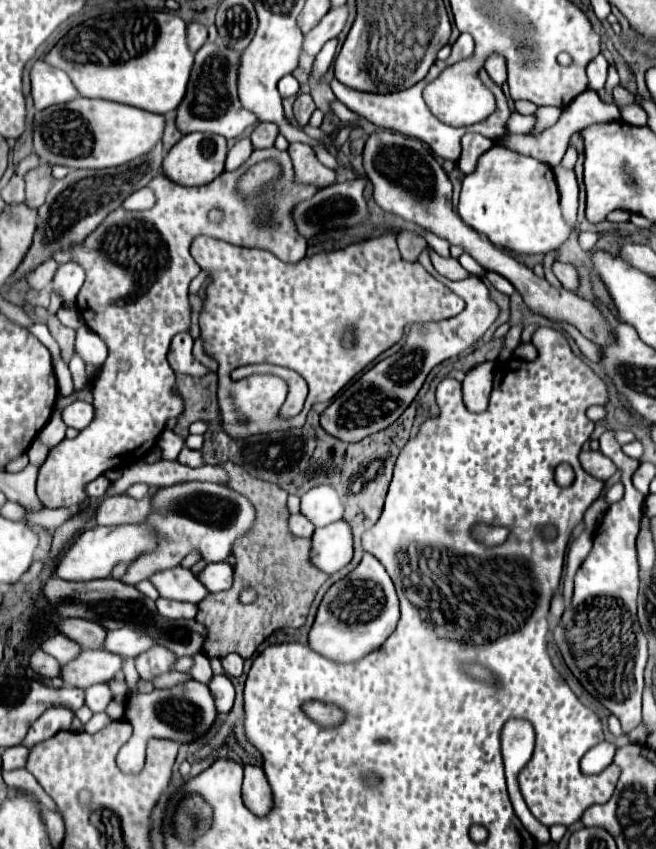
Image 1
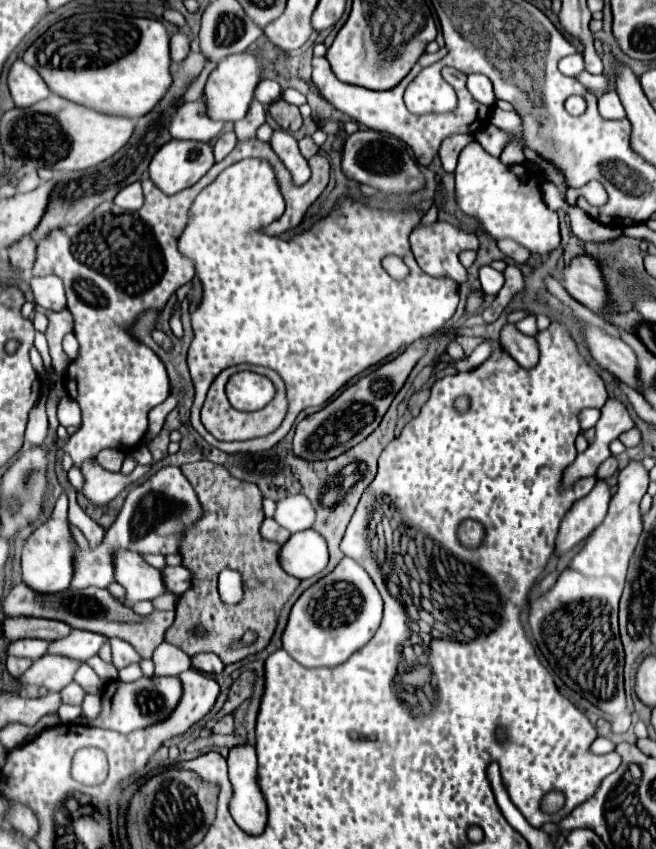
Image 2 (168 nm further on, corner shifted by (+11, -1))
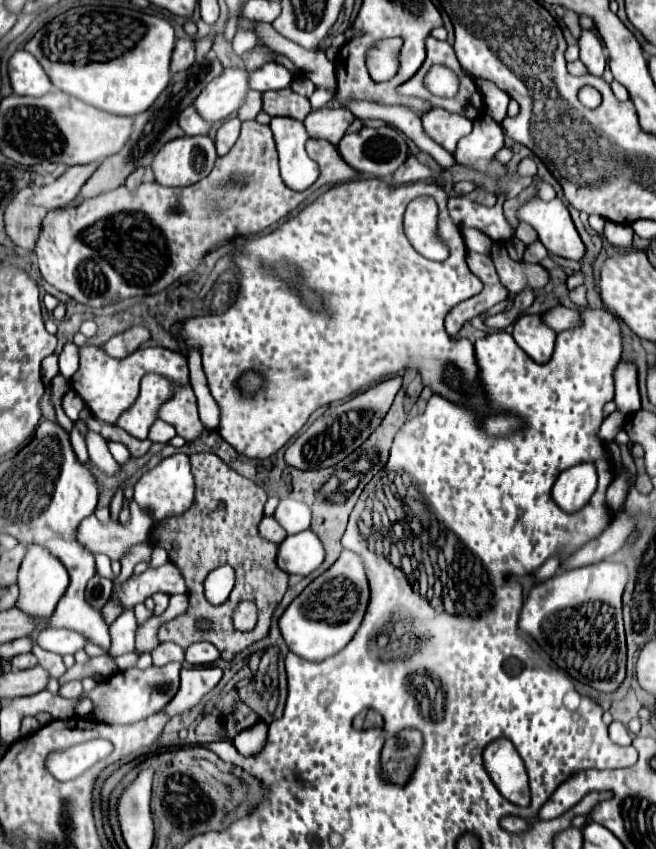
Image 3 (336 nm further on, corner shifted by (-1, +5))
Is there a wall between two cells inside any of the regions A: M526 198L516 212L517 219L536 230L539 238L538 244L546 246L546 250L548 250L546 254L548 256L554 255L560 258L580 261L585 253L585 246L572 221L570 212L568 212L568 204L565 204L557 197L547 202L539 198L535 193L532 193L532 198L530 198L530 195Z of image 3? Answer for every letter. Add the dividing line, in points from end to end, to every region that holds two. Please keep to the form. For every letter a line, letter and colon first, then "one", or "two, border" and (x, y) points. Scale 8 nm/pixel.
A: one

